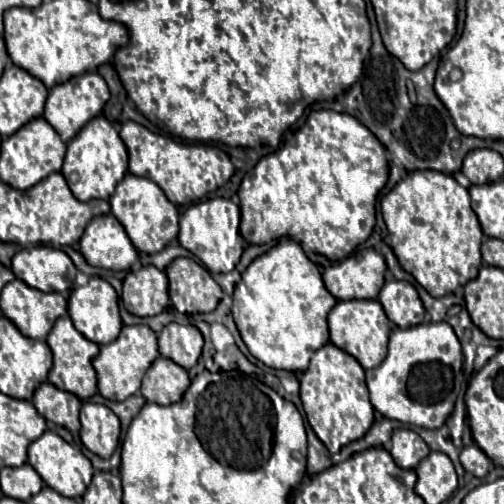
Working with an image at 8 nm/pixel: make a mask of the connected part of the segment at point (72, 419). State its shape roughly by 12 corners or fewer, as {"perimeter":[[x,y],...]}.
{"perimeter":[[44,381],[32,403],[46,421],[80,429],[82,402]]}

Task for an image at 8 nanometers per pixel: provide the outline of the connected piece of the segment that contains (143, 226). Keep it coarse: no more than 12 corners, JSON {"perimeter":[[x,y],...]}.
{"perimeter":[[126,173],[112,215],[138,251],[178,235],[178,209],[148,177]]}

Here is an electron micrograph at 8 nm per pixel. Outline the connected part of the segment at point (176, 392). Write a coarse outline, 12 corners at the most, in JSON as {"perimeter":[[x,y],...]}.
{"perimeter":[[158,357],[144,375],[150,403],[180,401],[190,377],[180,365]]}

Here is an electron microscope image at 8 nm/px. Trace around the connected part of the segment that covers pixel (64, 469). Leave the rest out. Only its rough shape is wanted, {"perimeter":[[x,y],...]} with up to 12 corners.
{"perimeter":[[54,431],[28,447],[28,463],[60,495],[84,495],[92,463]]}

